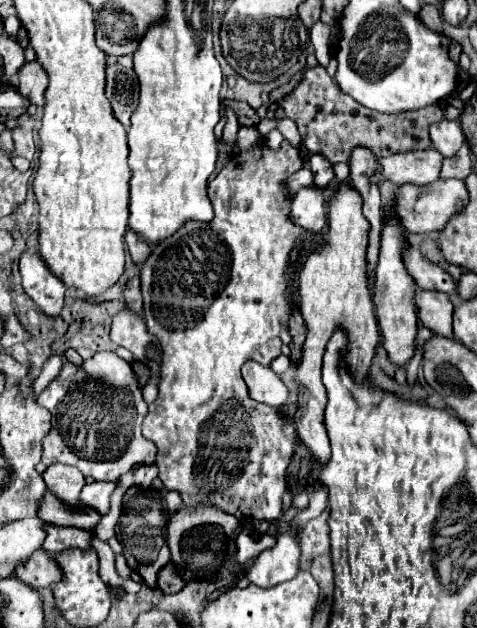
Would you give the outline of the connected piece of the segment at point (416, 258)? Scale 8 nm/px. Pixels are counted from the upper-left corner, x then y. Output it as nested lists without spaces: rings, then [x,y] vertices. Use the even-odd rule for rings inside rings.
[[[406,246],[402,252],[402,260],[406,264],[408,274],[412,274],[412,278],[416,280],[416,284],[420,288],[428,288],[428,290],[440,290],[446,292],[454,302],[458,302],[458,294],[456,294],[456,282],[452,280],[452,276],[442,270],[440,266],[428,262],[418,248],[414,246]]]

